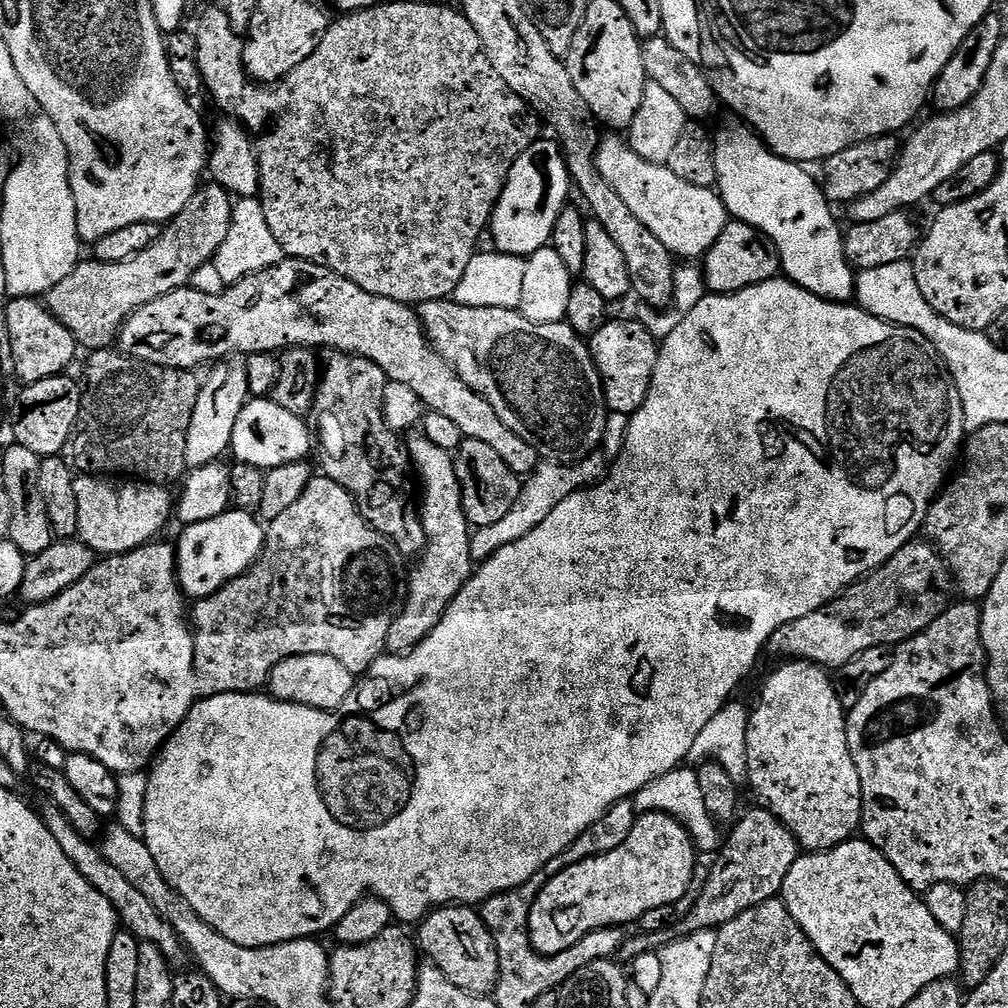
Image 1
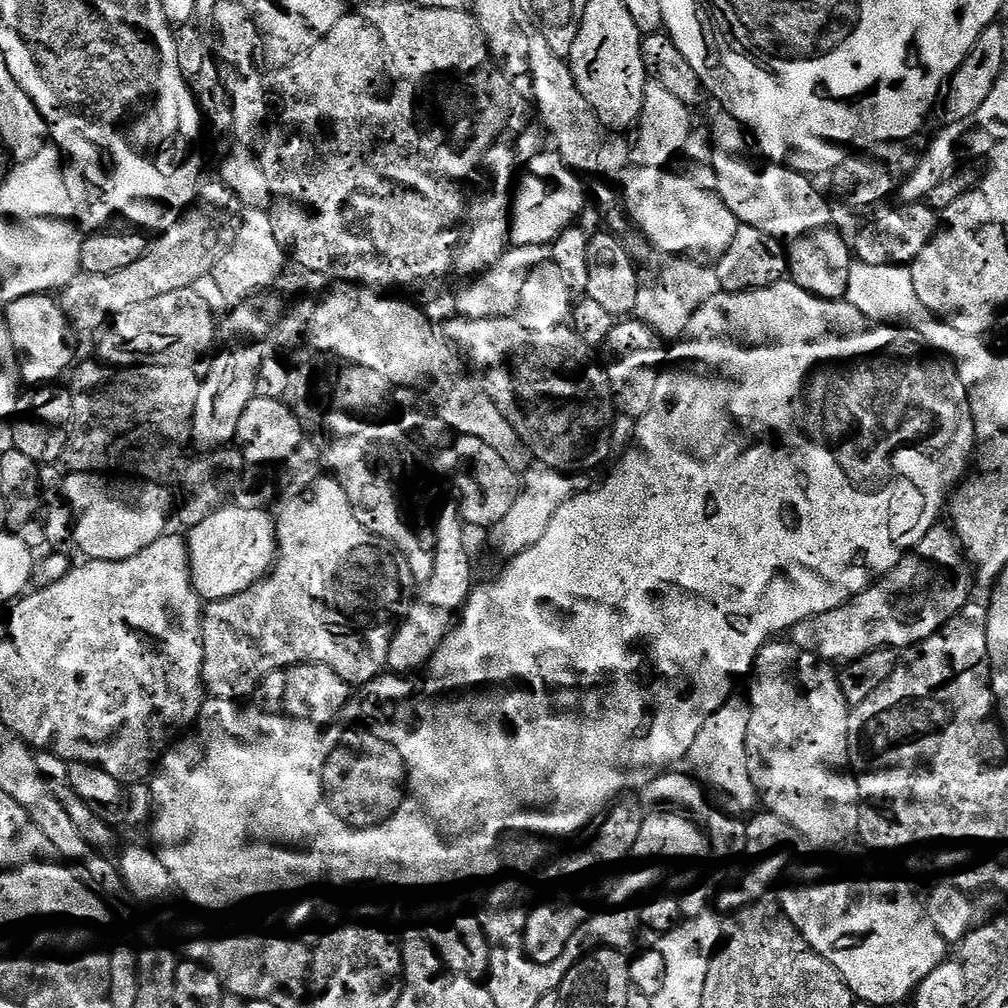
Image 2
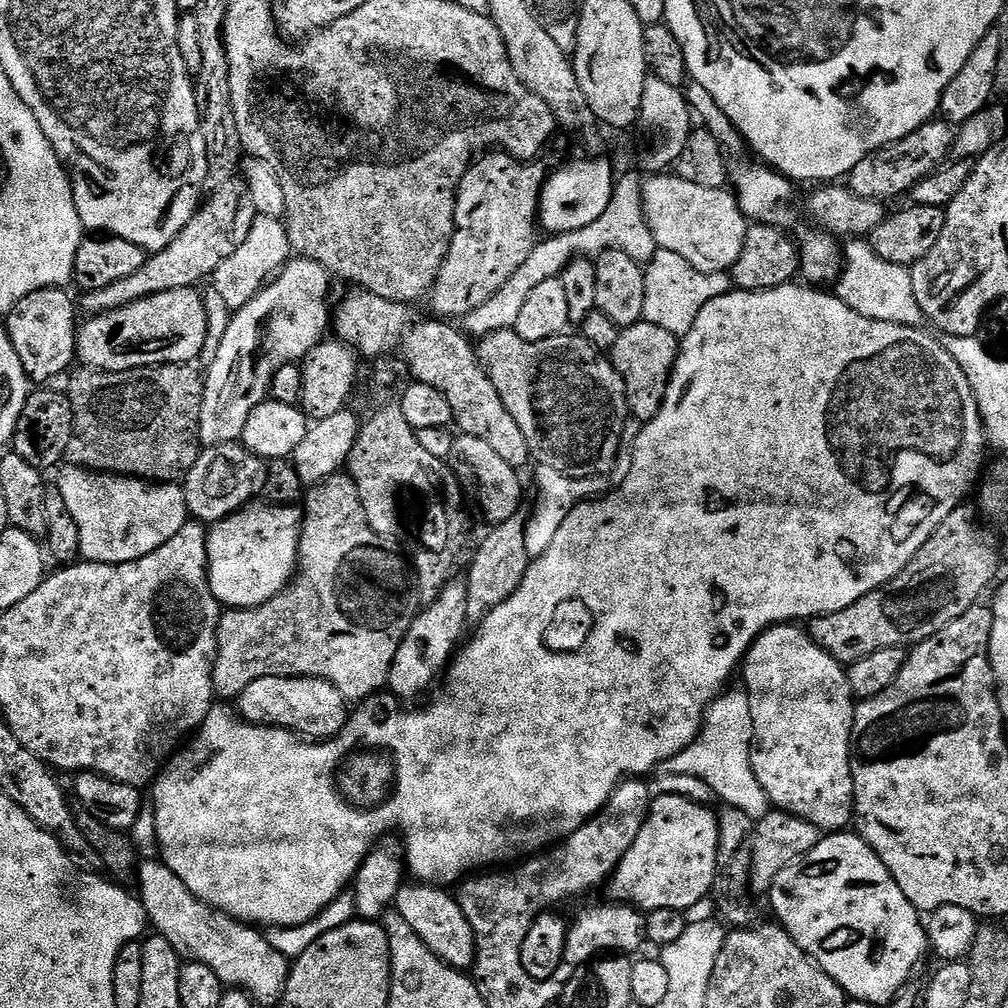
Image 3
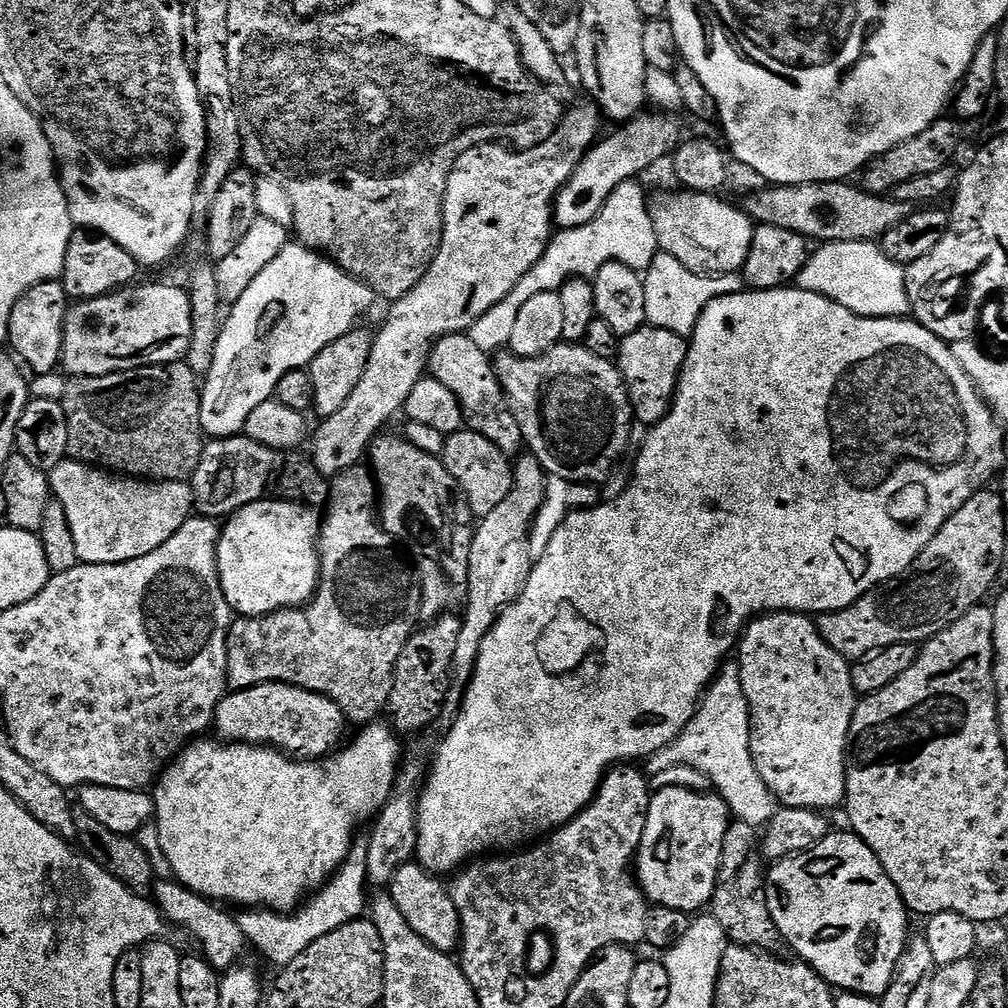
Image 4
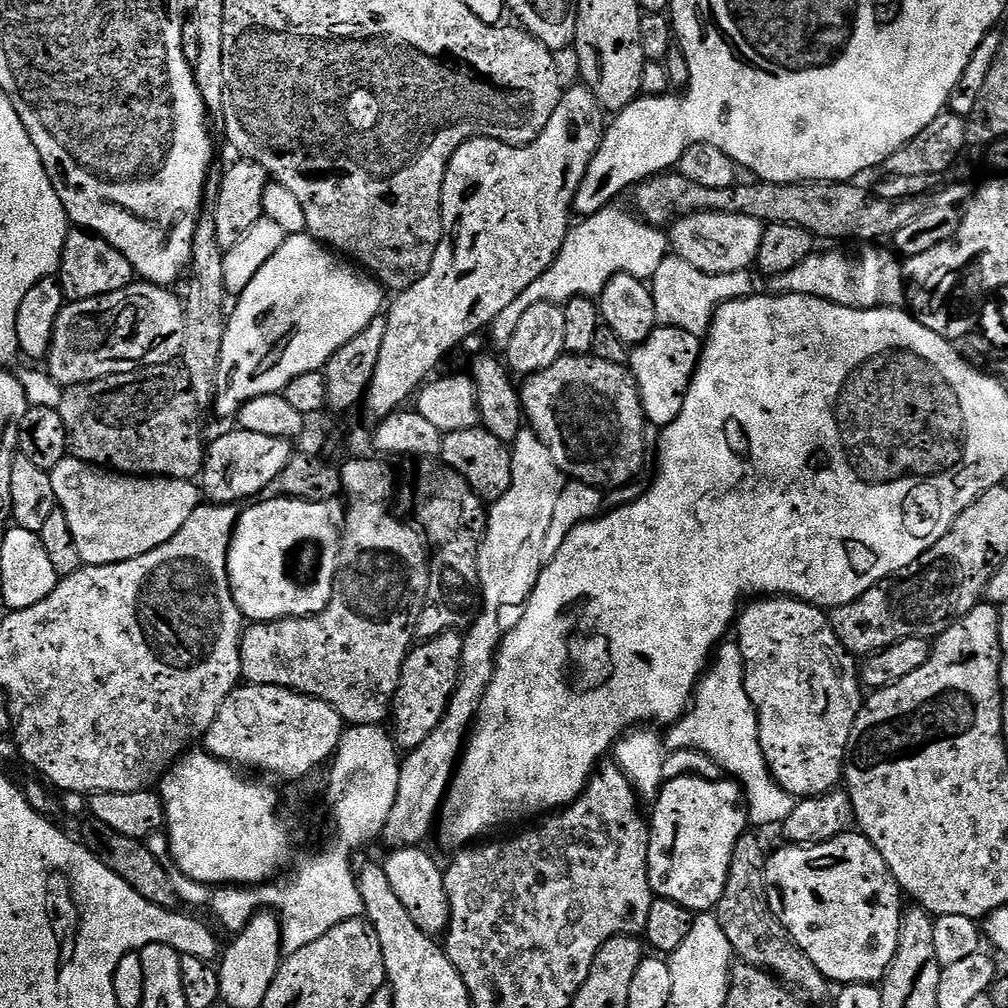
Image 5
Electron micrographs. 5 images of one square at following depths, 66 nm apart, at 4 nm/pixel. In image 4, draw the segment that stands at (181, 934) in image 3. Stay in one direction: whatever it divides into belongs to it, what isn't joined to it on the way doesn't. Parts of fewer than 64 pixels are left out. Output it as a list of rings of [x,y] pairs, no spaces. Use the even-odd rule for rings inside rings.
[[[164,878],[155,885],[154,903],[159,909],[159,915],[169,920],[176,928],[189,932],[196,939],[199,951],[205,960],[217,970],[235,968],[245,958],[244,947],[249,947],[249,940],[243,936],[237,919],[223,912],[219,903],[213,902],[207,896],[200,896],[194,890],[184,887],[183,884],[172,878]]]

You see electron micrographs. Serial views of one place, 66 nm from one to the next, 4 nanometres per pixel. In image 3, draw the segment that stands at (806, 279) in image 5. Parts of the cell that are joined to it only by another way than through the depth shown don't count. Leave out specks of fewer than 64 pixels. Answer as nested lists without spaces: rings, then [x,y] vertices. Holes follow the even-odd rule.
[[[860,238],[845,243],[842,255],[844,266],[840,279],[834,285],[834,292],[842,302],[846,302],[846,306],[850,306],[850,310],[878,322],[901,324],[907,328],[925,327],[926,321],[918,306],[918,298],[914,298],[912,274],[905,265],[878,258],[871,243]]]

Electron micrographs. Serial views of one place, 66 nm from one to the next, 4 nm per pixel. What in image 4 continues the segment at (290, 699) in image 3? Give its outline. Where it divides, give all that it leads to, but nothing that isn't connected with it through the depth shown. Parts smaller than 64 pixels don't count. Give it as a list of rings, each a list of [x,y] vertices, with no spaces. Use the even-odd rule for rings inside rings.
[[[256,684],[237,692],[229,691],[217,706],[214,721],[215,735],[221,741],[271,746],[301,760],[319,760],[329,755],[341,743],[344,727],[344,712],[331,698],[293,684]]]

